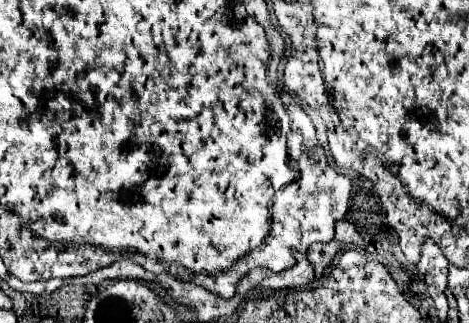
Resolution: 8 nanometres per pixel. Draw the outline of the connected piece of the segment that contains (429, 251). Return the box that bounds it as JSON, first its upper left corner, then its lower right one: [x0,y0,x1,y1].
[417,242,449,304]

